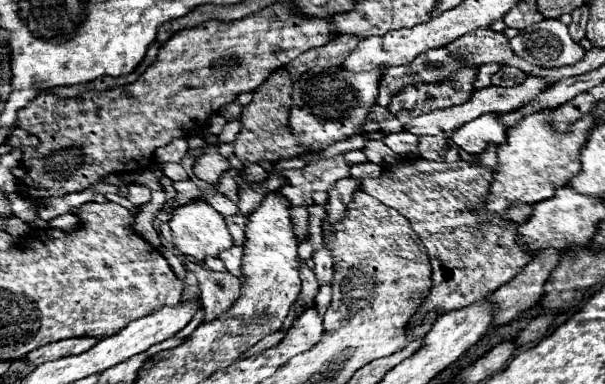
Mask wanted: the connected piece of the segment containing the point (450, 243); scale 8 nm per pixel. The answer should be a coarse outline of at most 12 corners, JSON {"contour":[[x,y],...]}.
{"contour":[[416,159],[362,179],[428,249],[410,321],[486,299],[532,257],[508,219],[478,223],[492,173]]}

